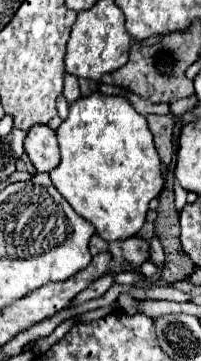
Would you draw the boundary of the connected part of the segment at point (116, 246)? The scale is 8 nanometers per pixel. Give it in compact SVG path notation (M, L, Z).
M95 234L89 240L89 250L91 250L91 254L99 254L99 252L111 254L111 264L107 270L109 274L127 272L127 270L139 272L139 266L149 260L149 244L137 236L131 240L107 242Z

